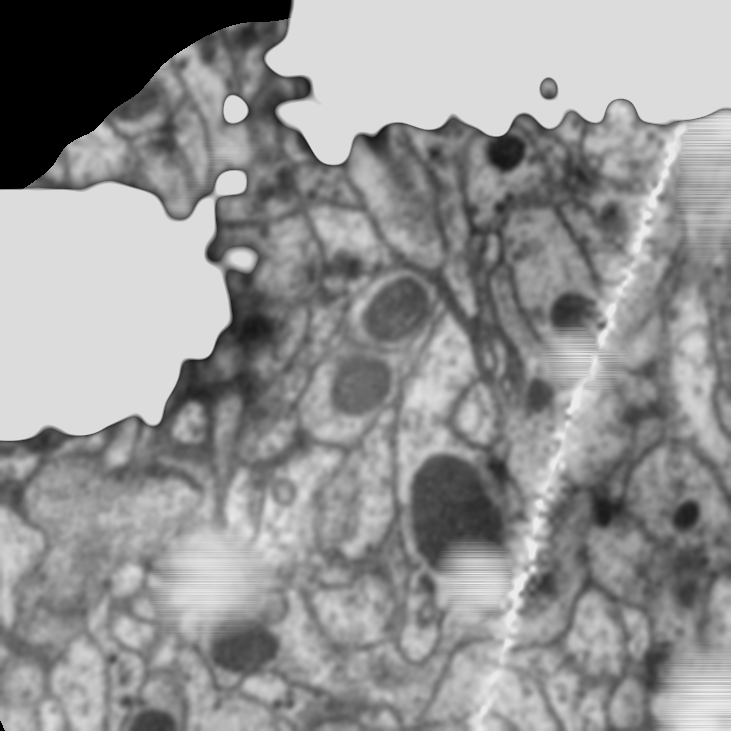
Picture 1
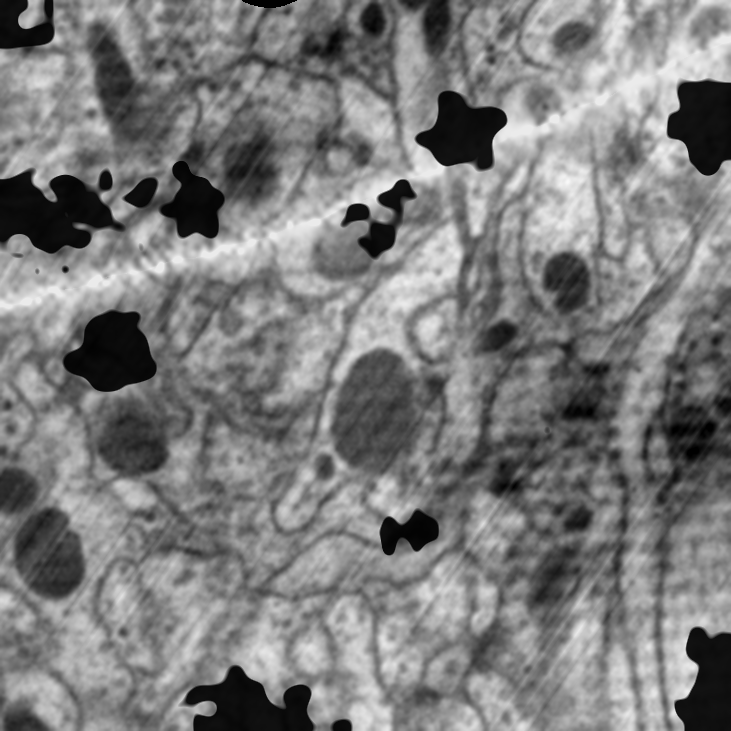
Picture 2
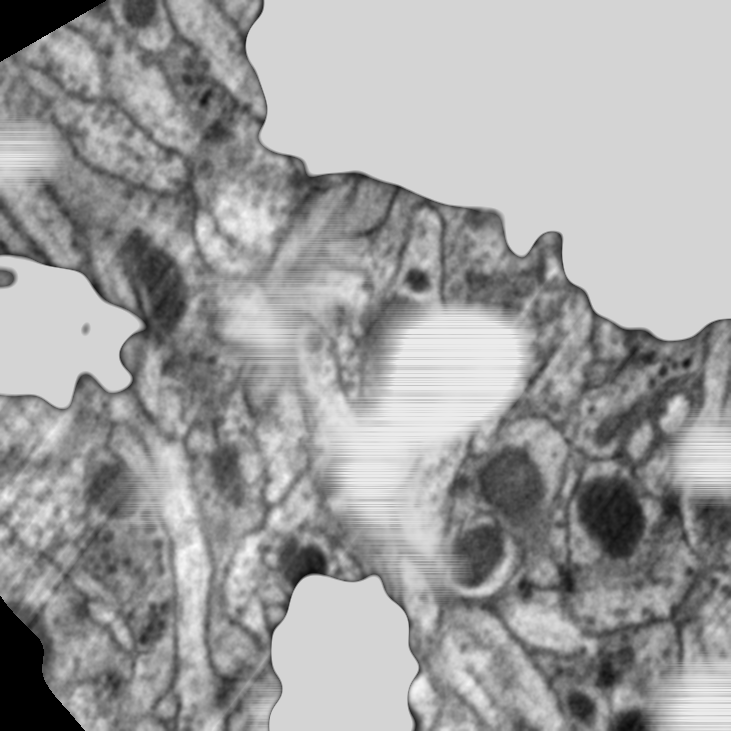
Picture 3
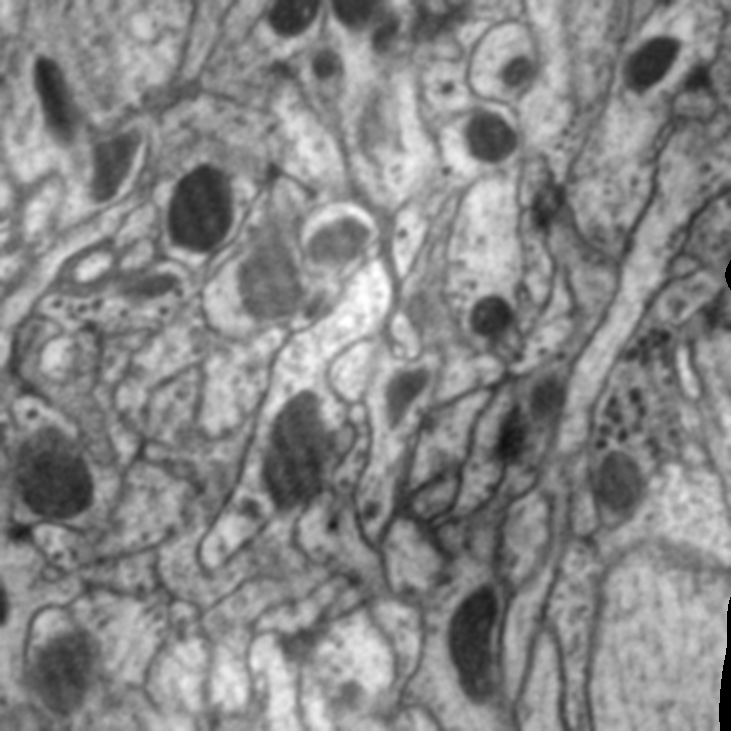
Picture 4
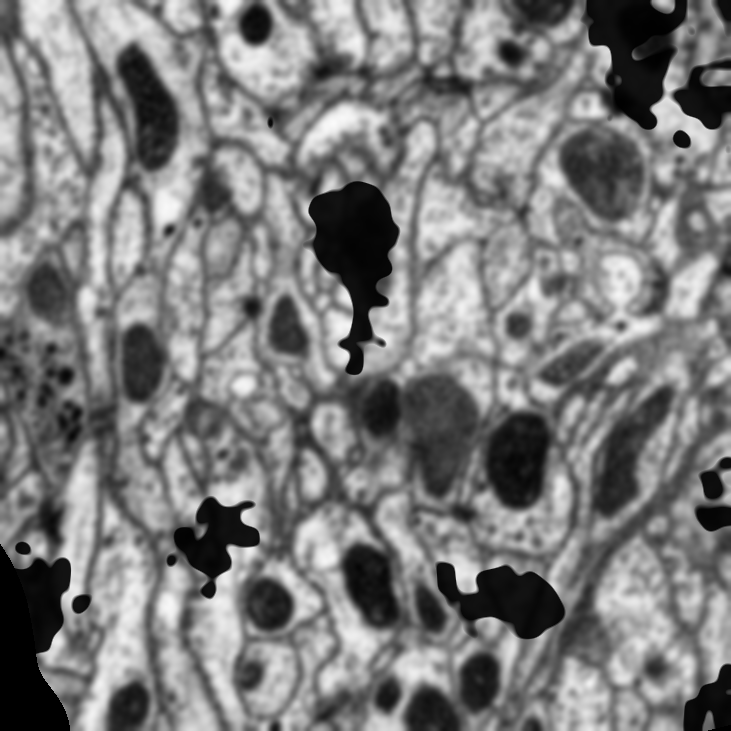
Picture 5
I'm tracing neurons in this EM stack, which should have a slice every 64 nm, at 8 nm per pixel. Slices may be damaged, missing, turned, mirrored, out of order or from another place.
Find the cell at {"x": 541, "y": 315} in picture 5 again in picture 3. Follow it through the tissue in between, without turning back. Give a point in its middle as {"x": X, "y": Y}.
{"x": 551, "y": 392}

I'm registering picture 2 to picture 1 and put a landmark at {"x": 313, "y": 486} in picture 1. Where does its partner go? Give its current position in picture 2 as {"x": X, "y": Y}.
{"x": 260, "y": 328}

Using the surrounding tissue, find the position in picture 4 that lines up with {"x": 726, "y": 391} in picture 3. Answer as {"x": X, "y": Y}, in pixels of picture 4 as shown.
{"x": 38, "y": 259}

